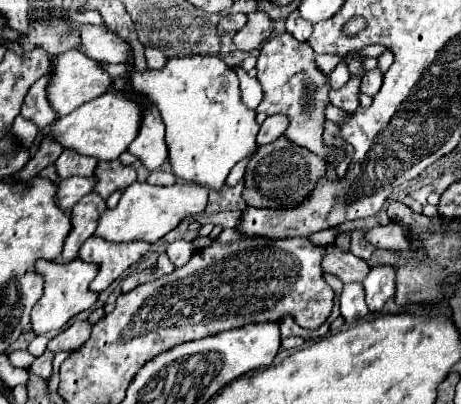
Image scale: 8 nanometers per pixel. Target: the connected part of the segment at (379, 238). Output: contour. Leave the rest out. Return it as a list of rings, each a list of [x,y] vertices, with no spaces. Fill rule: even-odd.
[[[387,224],[387,226],[375,226],[371,230],[367,230],[365,238],[367,242],[371,242],[375,248],[409,248],[411,240],[405,238],[407,234],[403,234],[403,228],[399,224]]]

